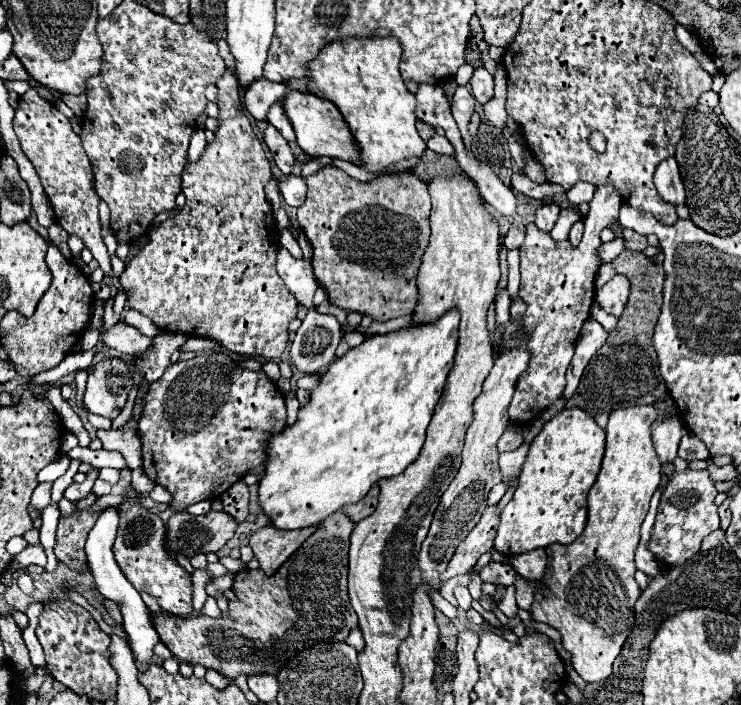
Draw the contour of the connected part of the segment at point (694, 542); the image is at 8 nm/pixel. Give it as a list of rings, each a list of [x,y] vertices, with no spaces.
[[[685,470],[673,474],[673,478],[667,482],[665,492],[661,494],[659,512],[657,512],[657,520],[649,544],[657,560],[667,562],[671,566],[681,566],[687,558],[699,552],[703,538],[719,528],[715,496],[717,496],[715,482],[707,476],[705,470],[701,472]]]

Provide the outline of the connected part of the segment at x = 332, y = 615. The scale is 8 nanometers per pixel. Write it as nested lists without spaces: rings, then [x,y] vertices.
[[[339,510],[331,514],[319,528],[301,544],[301,548],[273,574],[267,576],[261,568],[257,570],[241,570],[235,574],[233,590],[239,596],[229,602],[229,612],[221,614],[221,618],[207,616],[155,616],[155,628],[159,628],[161,642],[173,652],[175,658],[187,664],[201,664],[209,670],[223,674],[229,680],[235,680],[239,674],[271,674],[277,676],[281,668],[297,656],[301,650],[311,648],[315,644],[331,644],[345,642],[349,632],[359,626],[357,614],[351,606],[347,592],[347,552],[349,552],[349,536],[353,530],[353,522]]]

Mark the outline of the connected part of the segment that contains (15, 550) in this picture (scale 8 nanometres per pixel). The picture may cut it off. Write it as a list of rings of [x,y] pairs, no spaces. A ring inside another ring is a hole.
[[[13,536],[9,542],[7,542],[7,550],[9,550],[9,554],[21,554],[25,548],[27,548],[29,544],[27,544],[27,540],[23,538],[23,536]]]

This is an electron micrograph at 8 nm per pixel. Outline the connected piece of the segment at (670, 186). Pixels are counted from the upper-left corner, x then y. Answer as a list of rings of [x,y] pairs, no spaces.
[[[663,160],[655,174],[653,174],[653,182],[657,192],[661,194],[661,198],[673,206],[685,204],[687,200],[687,192],[679,174],[679,164],[677,160]]]

